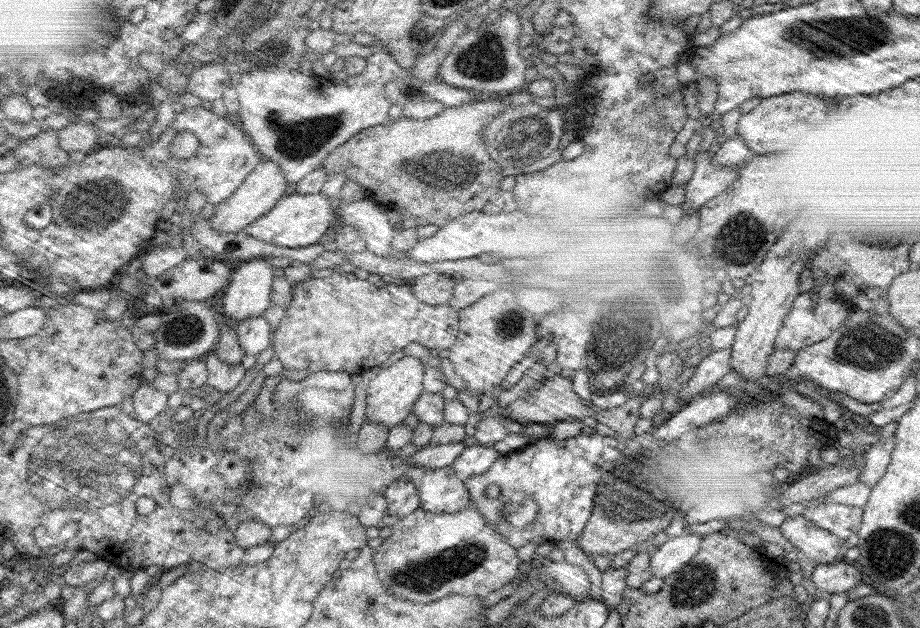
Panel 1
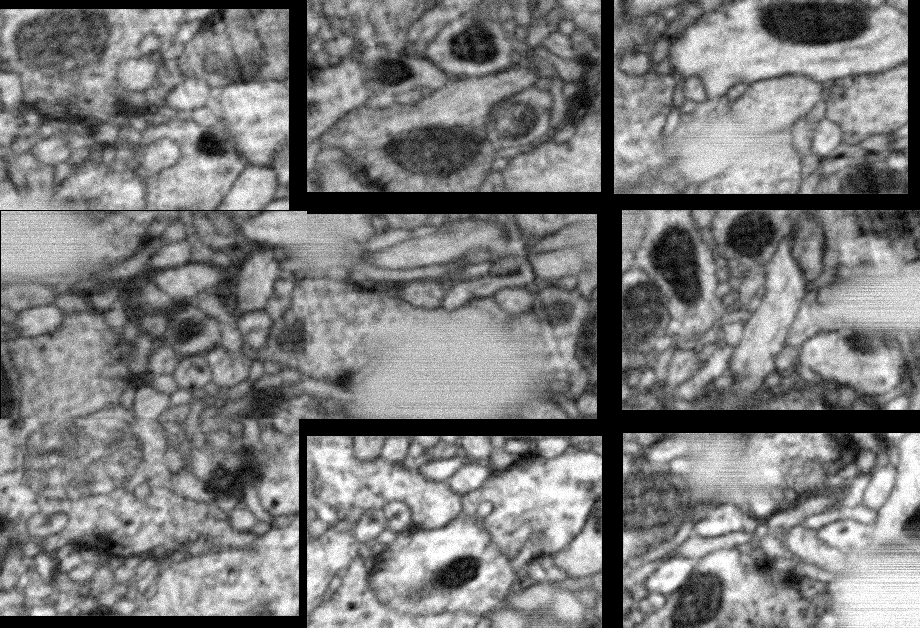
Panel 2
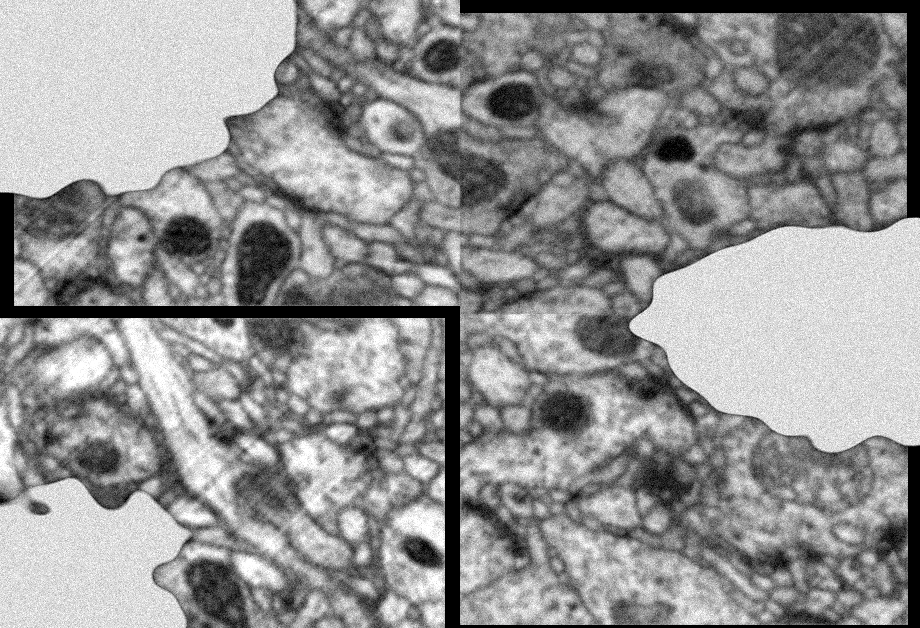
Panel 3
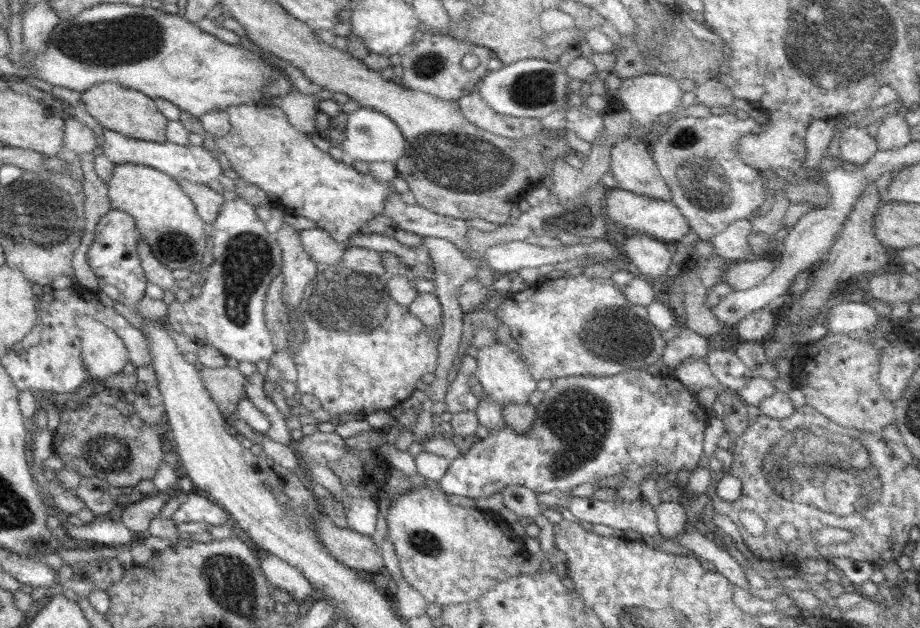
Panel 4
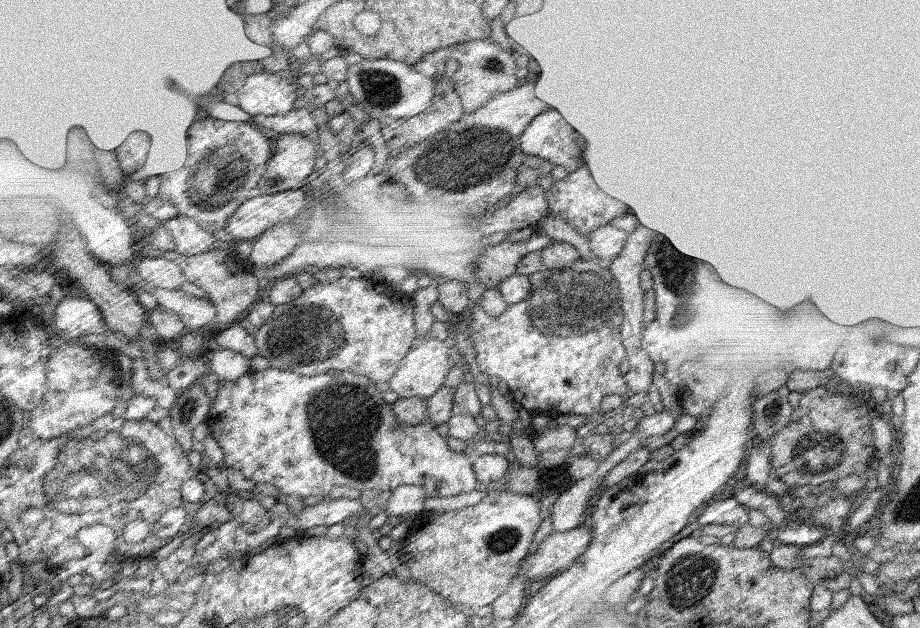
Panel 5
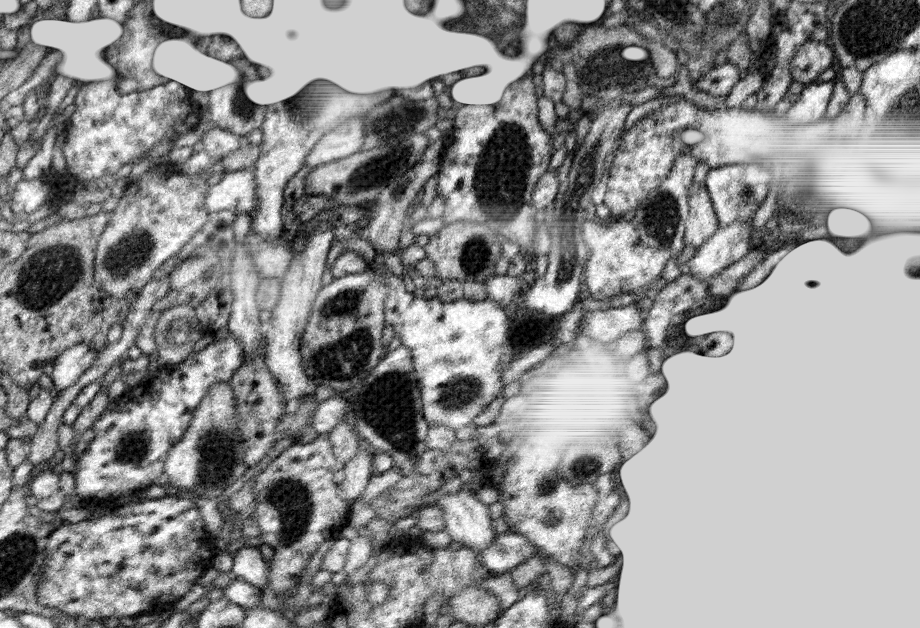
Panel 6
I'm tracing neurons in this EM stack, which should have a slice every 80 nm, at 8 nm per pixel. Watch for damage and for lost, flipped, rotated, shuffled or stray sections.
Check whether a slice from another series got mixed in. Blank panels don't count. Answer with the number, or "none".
6

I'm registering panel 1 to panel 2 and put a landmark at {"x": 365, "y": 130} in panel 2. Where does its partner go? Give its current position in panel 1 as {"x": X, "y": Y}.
{"x": 377, "y": 148}

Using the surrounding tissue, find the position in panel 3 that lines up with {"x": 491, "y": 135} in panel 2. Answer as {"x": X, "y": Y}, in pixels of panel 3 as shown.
{"x": 429, "y": 145}

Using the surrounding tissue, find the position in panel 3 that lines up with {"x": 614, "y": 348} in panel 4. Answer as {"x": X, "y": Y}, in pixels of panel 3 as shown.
{"x": 601, "y": 344}

